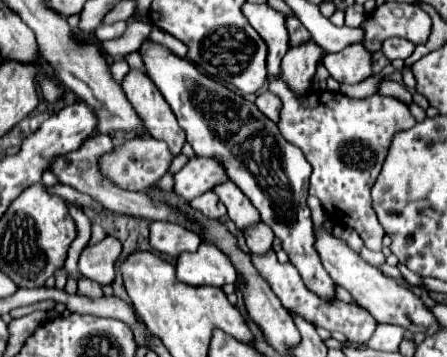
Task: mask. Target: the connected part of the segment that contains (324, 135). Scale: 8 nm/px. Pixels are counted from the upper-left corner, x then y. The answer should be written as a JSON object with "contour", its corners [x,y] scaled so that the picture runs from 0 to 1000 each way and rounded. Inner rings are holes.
{"contour":[[[611,224],[602,252],[629,275],[629,381],[673,415],[700,465],[691,543],[714,555],[740,622],[799,644],[826,700],[852,700],[857,639],[830,577],[830,521],[843,504],[879,381],[928,353],[915,297],[888,275],[834,263],[821,275],[785,275],[763,258],[691,252],[664,263],[633,224]]]}

